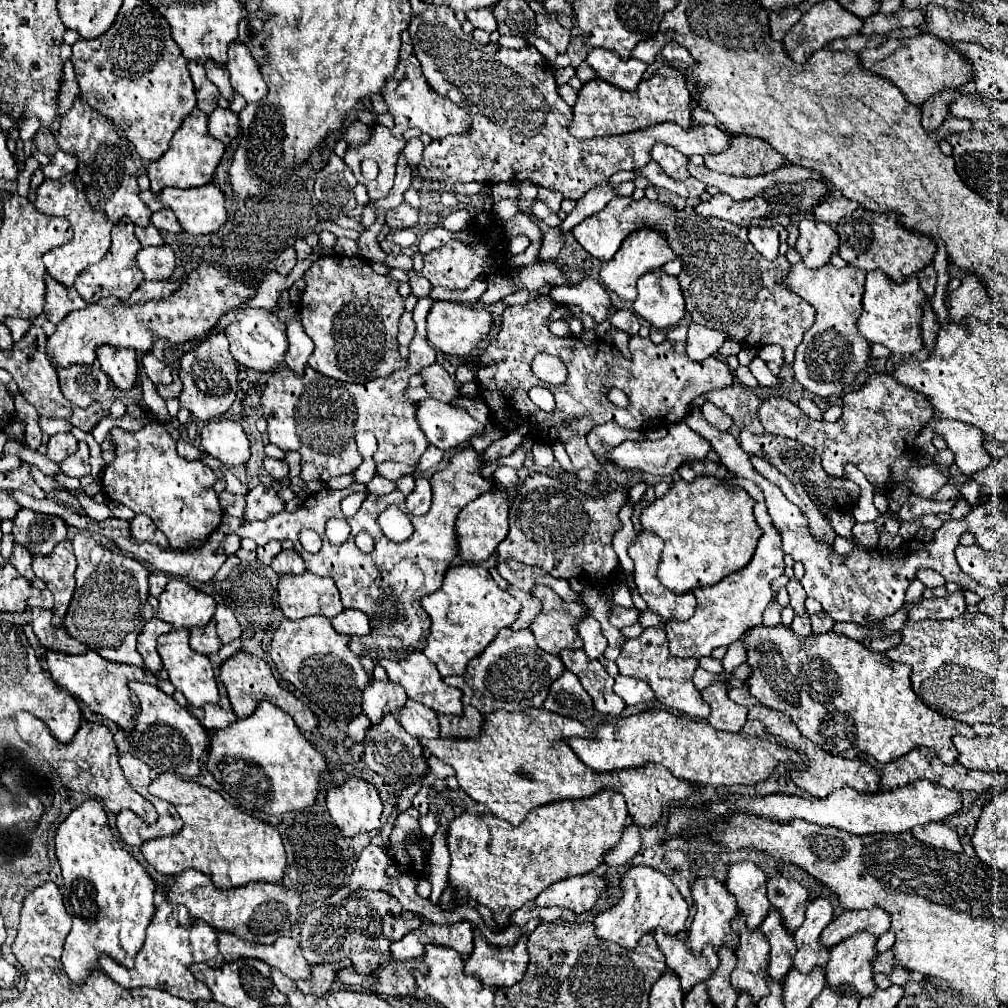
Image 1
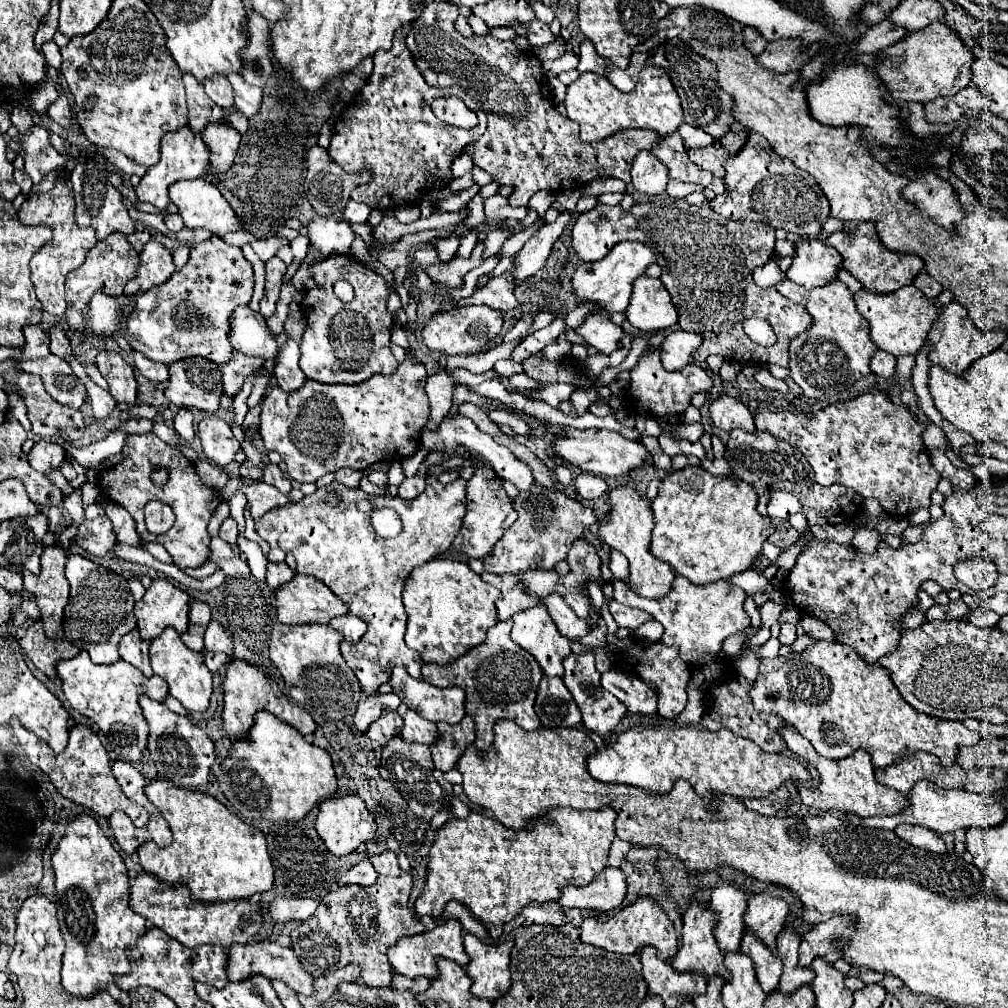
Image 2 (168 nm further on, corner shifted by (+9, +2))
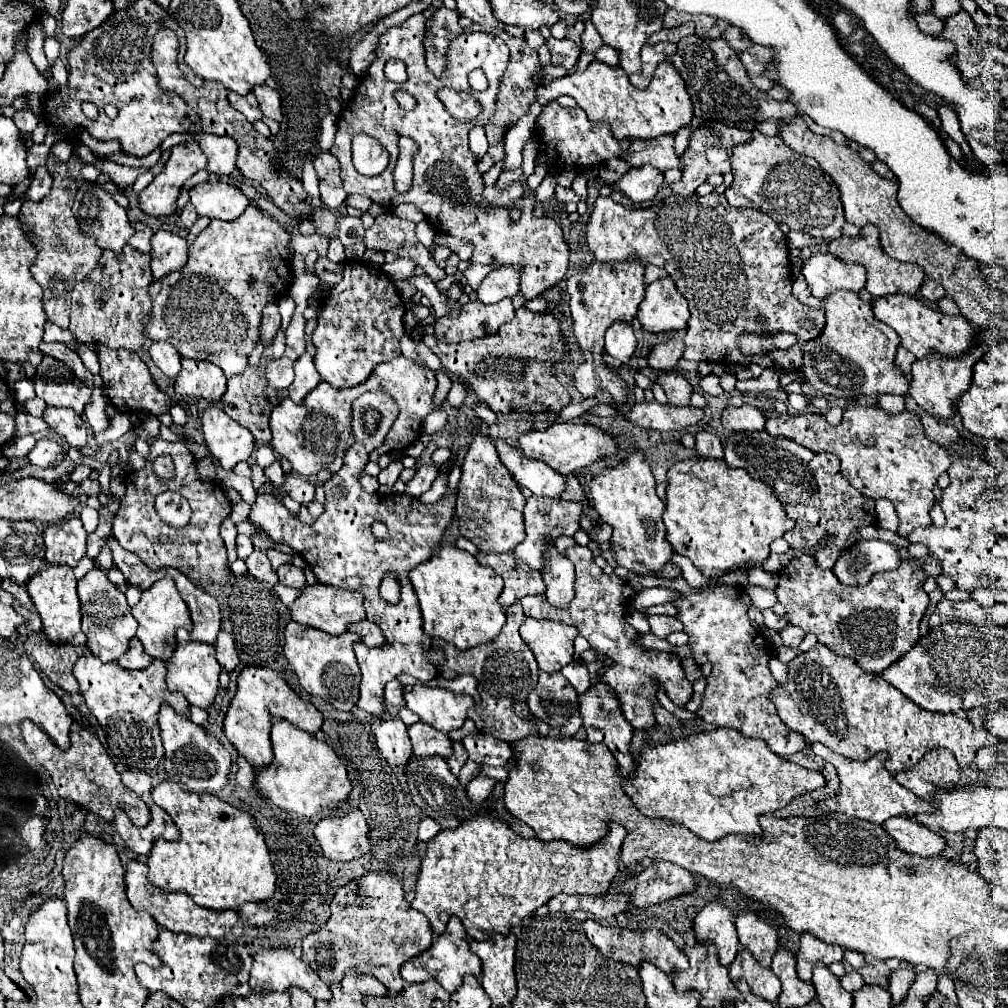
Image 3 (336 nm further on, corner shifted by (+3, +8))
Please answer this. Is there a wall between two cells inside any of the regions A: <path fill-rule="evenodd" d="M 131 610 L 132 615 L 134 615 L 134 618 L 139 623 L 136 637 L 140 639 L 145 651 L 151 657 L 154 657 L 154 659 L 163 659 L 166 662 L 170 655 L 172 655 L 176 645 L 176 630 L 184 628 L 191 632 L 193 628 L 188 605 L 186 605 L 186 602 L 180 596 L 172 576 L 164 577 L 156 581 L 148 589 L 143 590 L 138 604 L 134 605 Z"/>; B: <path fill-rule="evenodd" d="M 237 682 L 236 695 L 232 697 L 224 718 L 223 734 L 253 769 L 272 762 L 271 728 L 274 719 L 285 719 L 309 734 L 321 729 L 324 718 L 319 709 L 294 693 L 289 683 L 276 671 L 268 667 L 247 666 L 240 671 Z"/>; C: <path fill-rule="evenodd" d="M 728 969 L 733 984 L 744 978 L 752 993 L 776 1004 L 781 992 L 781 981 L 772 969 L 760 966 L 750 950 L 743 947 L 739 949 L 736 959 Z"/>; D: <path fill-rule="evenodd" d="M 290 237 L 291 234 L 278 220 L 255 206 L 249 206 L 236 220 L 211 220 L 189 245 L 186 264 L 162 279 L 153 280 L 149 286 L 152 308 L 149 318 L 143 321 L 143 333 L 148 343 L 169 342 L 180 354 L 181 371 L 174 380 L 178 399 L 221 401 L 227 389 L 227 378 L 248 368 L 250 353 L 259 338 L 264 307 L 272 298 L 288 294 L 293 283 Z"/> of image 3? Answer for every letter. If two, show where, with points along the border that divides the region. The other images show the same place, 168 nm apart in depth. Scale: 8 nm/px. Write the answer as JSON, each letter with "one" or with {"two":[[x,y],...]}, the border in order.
{"A":"one","B":"one","C":"one","D":{"two":[[181,358],[209,360],[227,377]]}}

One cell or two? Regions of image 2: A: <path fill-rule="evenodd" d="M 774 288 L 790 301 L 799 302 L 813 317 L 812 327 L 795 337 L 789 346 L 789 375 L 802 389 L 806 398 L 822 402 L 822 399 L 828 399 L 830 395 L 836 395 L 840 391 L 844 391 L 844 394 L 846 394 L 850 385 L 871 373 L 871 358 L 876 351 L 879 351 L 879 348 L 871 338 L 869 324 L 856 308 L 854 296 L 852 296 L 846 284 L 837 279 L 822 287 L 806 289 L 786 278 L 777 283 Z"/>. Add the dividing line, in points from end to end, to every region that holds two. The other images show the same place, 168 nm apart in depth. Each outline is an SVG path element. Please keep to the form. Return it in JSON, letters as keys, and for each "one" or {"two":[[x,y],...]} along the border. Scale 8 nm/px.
{"A":"one"}

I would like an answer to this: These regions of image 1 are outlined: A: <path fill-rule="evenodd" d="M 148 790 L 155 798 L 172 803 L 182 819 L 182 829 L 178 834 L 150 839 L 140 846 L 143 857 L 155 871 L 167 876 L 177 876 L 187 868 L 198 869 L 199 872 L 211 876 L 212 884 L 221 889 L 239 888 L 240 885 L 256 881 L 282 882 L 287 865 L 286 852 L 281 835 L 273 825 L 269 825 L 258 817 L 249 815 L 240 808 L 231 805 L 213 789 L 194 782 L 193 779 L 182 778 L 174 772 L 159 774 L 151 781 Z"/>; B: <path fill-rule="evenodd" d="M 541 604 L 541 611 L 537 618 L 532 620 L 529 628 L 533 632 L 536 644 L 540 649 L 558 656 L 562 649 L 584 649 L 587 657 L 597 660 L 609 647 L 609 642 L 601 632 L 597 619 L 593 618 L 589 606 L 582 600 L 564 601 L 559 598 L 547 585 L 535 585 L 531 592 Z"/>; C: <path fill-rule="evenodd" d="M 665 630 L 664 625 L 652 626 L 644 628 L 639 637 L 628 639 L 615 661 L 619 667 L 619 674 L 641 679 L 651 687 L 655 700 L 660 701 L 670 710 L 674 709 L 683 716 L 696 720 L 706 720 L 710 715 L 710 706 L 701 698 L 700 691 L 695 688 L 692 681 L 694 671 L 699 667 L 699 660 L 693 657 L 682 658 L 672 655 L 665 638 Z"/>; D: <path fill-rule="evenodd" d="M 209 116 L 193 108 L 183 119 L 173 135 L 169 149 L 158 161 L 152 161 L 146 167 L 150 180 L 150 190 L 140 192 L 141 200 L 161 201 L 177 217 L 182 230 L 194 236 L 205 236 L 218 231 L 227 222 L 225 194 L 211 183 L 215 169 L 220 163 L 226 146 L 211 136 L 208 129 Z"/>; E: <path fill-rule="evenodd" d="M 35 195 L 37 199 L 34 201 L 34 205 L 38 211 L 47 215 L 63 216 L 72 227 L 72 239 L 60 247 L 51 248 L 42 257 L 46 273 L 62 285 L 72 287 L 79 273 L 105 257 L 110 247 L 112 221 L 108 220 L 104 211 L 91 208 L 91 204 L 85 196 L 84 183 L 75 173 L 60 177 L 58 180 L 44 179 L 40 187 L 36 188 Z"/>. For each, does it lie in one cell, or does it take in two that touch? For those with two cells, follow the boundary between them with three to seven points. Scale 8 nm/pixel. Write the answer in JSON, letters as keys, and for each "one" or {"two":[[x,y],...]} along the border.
{"A":"one","B":{"two":[[590,615],[585,616],[577,625],[582,648]]},"C":"one","D":{"two":[[210,182],[186,188],[166,186],[157,192],[150,190]]},"E":"one"}

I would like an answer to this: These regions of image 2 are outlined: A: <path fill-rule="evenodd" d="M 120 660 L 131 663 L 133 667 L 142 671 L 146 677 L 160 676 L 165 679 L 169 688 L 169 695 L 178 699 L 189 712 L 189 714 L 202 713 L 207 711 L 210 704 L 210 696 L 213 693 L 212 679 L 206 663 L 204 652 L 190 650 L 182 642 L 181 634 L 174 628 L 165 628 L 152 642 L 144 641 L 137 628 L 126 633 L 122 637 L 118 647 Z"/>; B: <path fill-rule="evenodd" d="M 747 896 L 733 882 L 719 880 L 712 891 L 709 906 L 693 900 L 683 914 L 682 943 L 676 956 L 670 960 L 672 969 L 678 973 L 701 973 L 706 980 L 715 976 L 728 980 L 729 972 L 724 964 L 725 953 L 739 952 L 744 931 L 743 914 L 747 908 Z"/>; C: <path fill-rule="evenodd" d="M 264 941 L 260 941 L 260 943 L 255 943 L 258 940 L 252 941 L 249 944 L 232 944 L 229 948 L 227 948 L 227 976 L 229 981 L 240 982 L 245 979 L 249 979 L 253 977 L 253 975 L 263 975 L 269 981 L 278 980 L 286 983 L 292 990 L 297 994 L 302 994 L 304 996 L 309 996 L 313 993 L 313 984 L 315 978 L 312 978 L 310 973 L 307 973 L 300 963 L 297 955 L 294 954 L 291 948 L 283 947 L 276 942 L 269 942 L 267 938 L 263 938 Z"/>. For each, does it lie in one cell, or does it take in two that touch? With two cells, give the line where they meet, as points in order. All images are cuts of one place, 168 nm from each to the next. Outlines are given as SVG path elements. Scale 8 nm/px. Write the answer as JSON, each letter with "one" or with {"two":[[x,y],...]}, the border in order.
{"A":{"two":[[151,642],[148,647],[148,656],[154,674]]},"B":{"two":[[709,906],[708,908],[716,916],[712,933],[717,947],[724,954]]},"C":"one"}

